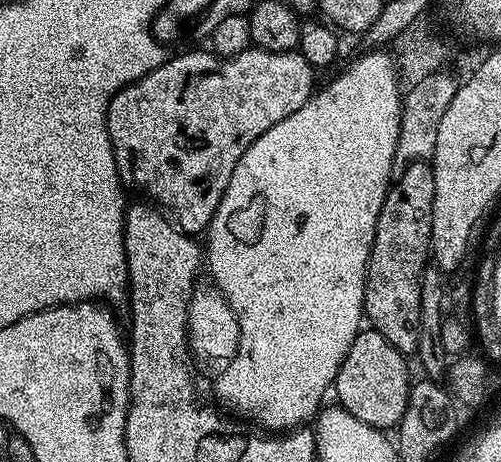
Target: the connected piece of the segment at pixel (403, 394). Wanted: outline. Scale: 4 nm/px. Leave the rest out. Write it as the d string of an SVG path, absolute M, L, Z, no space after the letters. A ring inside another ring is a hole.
M359 330L352 341L352 349L348 349L348 357L344 357L344 365L340 365L334 379L333 394L338 394L337 402L348 409L352 417L360 417L364 425L379 429L397 428L404 417L412 386L406 363L407 356L397 351L379 331Z

